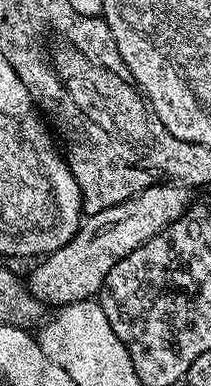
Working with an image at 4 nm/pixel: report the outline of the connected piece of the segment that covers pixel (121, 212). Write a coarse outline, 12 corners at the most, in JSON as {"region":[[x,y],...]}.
{"region":[[154,184],[86,215],[27,278],[45,306],[96,297],[109,270],[190,207]]}

